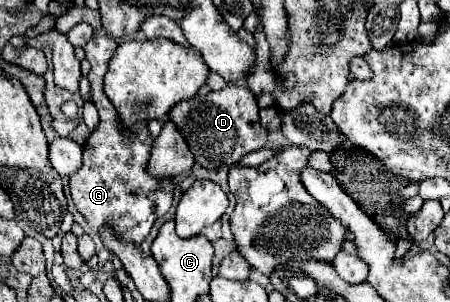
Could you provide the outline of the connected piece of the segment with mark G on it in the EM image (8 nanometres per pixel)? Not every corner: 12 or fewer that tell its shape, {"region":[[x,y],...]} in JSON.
{"region":[[118,40],[84,46],[100,124],[70,178],[94,232],[140,244],[172,206],[146,172],[146,122],[122,126],[102,80]]}

